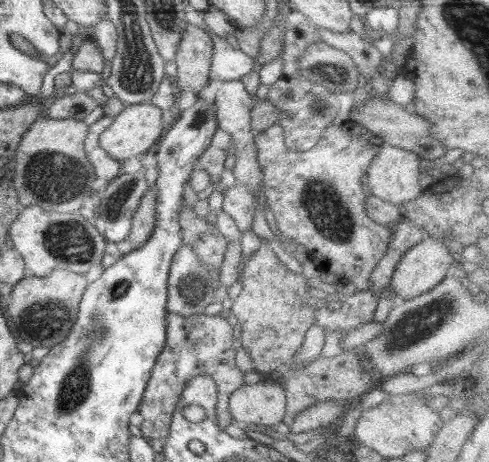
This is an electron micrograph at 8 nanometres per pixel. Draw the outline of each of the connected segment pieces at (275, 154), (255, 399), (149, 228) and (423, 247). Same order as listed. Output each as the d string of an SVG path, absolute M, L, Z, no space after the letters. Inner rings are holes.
M351 120L339 125L327 126L322 131L316 146L305 151L289 149L284 142L283 128L276 122L260 132L254 132L253 141L263 174L264 193L267 198L279 234L282 238L293 238L305 246L316 271L329 273L340 284L353 284L358 291L370 290L370 276L391 243L392 227L376 224L364 212L365 198L362 183L367 176L374 153L385 142Z
M266 377L254 384L244 383L229 398L230 415L234 421L255 424L262 429L282 423L287 410L283 386Z
M149 187L143 195L134 216L131 218L130 234L122 242L116 243L122 255L140 248L151 237L157 219L156 195L156 187Z
M428 236L418 244L411 246L402 255L396 270L394 270L388 294L393 295L399 301L418 298L418 296L436 287L445 278L448 268L452 264L455 264L454 258L447 245L434 237Z

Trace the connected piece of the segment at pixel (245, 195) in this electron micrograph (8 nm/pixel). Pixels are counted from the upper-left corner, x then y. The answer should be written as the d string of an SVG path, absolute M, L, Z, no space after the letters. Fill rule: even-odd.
M235 185L223 192L223 212L229 214L241 232L251 229L256 198L244 185Z

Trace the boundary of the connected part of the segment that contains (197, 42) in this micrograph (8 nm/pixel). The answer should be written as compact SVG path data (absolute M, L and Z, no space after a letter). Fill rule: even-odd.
M188 23L184 27L178 46L175 58L178 76L174 80L176 92L178 94L183 89L190 89L198 97L198 92L209 82L209 72L213 57L213 42L211 41L210 33L206 27L197 27Z

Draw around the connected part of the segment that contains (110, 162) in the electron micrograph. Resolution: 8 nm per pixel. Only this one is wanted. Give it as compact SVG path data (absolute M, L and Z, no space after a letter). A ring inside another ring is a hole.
M102 117L88 127L85 138L85 153L90 164L94 166L97 178L106 182L116 178L122 172L120 161L110 156L100 145L99 136L112 124L111 117Z

